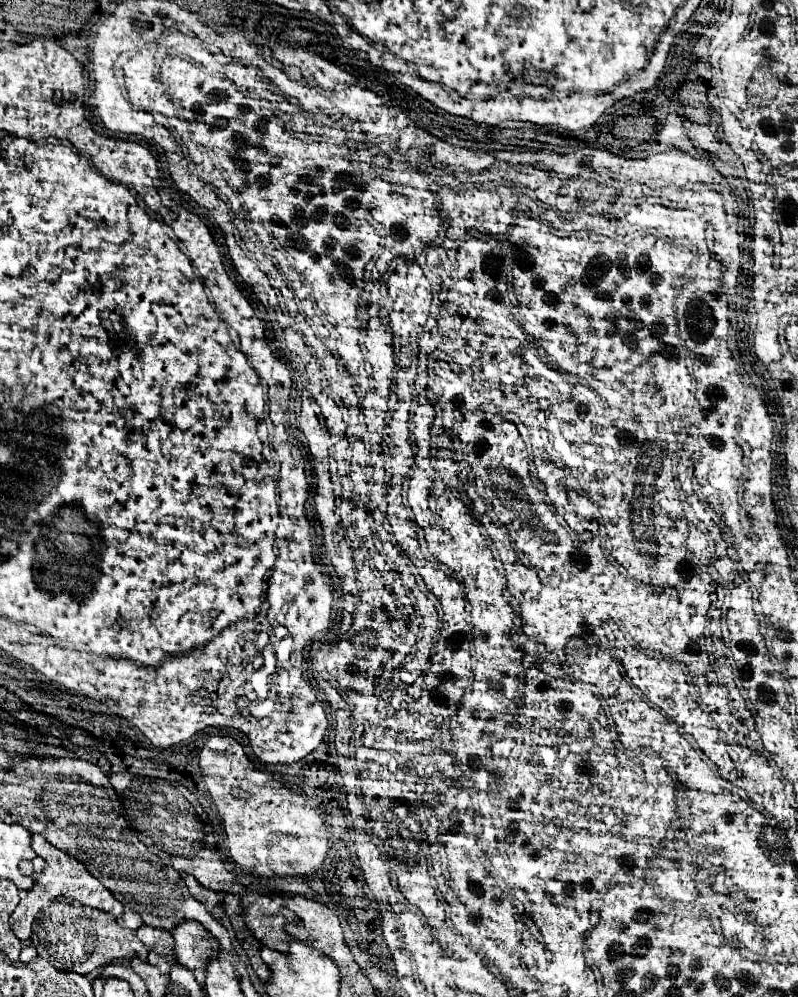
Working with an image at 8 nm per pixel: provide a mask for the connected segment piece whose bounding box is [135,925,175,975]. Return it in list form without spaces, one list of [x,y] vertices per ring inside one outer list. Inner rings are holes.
[[[143,925],[137,929],[135,935],[149,949],[149,963],[155,965],[161,973],[169,975],[173,961],[175,961],[175,939],[171,937],[171,933],[165,929],[155,929],[155,927]]]

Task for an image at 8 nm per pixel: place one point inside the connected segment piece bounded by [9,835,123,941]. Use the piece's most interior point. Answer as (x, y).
(64, 875)

